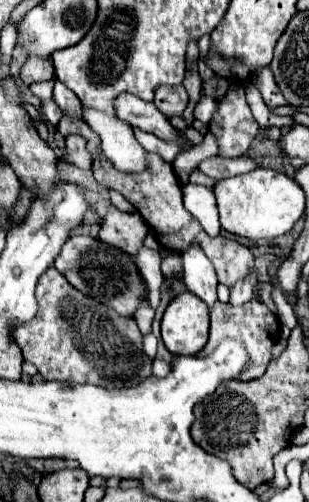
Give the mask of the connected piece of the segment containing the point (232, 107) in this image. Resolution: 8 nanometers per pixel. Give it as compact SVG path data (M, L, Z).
M229 90L219 102L209 122L221 158L237 158L245 154L259 132L243 90Z

